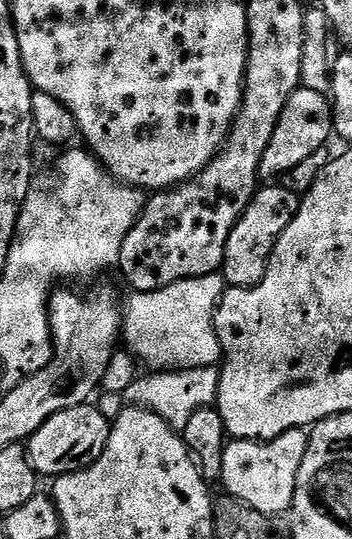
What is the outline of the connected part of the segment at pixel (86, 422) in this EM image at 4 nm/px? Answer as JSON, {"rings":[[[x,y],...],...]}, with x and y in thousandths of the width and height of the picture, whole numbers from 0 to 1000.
{"rings":[[[261,751],[188,757],[188,764],[142,772],[142,779],[131,779],[131,787],[119,787],[108,801],[97,801],[91,811],[77,814],[80,852],[91,855],[105,881],[125,885],[128,879],[136,891],[156,891],[179,879],[241,872],[284,852],[318,794],[313,776]]]}

